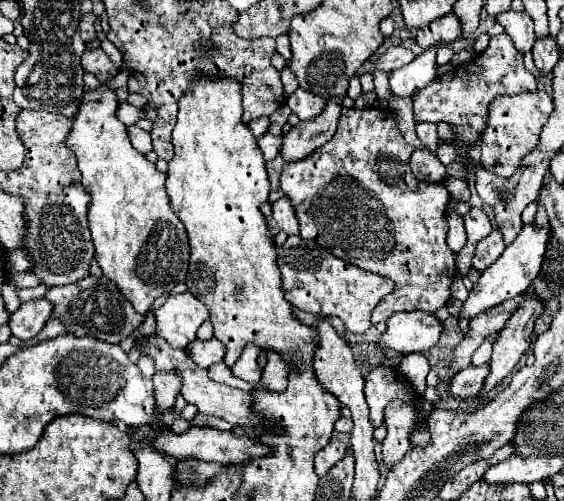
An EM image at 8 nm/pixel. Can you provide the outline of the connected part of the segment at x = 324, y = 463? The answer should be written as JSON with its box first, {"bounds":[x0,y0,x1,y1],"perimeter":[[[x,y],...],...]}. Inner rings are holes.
{"bounds":[315,441,347,477],"perimeter":[[[329,441],[329,445],[315,455],[315,473],[323,477],[337,461],[345,457],[345,453],[347,453],[347,447],[341,441]]]}

